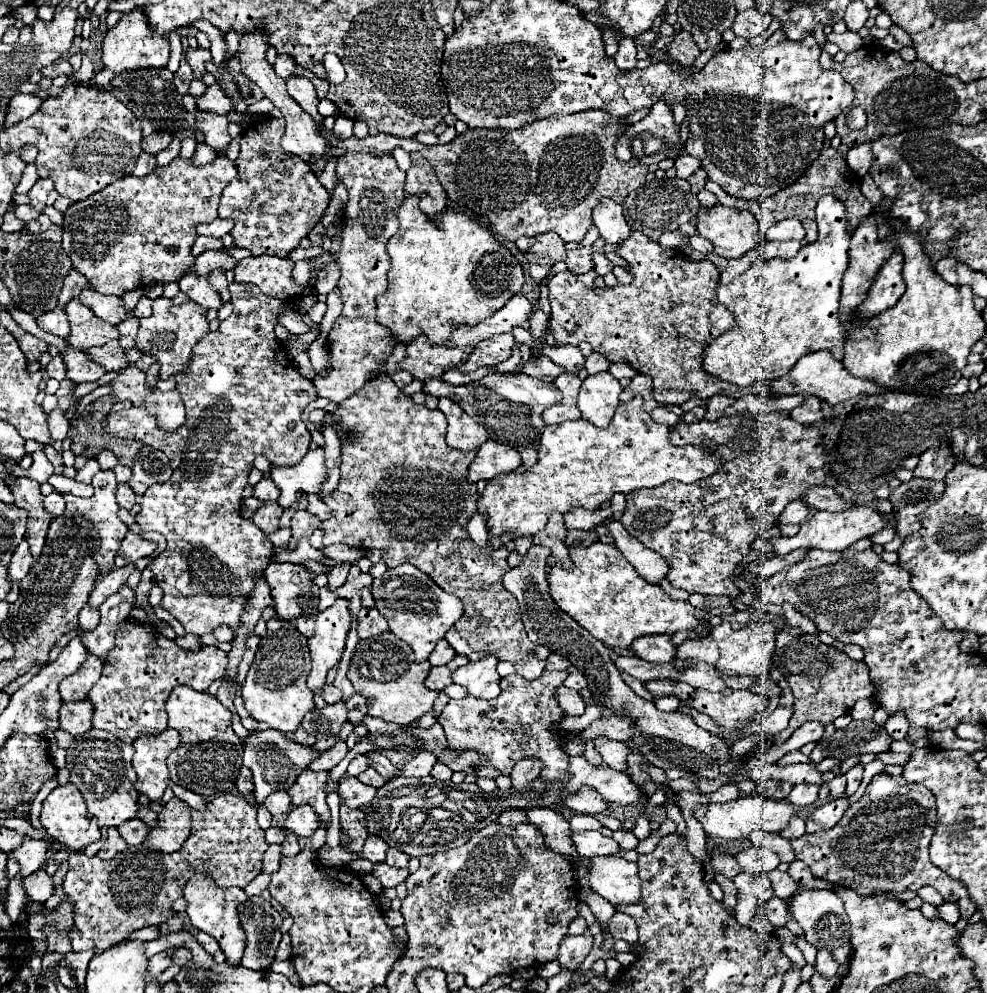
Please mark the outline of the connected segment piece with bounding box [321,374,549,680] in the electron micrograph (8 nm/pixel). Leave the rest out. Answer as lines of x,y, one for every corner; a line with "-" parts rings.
387,374
369,380
359,392
355,392
355,396
349,396
345,404
339,404
335,416
341,418
339,426
343,432
355,434
357,440
347,440
343,444
341,480
331,494
323,496
323,502
331,508
331,518
321,522
323,546
341,542
361,550
379,548
383,552
383,562
389,568
407,562
423,570
435,584
439,584
439,588
455,594
465,606
463,618
445,636
457,654
467,656
469,660
481,660
487,654
495,654
499,660
511,662
523,678
539,678
545,670
549,650
527,638
517,600
503,588
503,574
509,570
509,550
505,546
499,550
493,550
491,546
479,548
467,534
467,522
477,512
479,496
475,484
467,480
467,468
477,452
459,452
449,448
445,442
447,420
443,418
443,412
415,404
411,396
405,396

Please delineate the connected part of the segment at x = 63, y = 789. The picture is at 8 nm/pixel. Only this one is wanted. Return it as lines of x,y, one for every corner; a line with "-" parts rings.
75,784
57,786
45,800
41,810
43,828
71,850
81,850
101,838
95,820
87,818
87,806

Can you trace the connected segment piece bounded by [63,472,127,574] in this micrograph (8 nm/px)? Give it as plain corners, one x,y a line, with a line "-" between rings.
99,472
93,478
93,486
95,486
95,496
93,498
77,498
73,494
63,494
67,508
65,508
65,516
67,518
83,518
87,522
91,522
97,530
97,536
101,538
101,546
95,550
95,560
99,564
99,574
107,574
113,570
115,566
115,554
121,546
123,536
127,534
127,526
119,520
117,516
117,500
115,500
115,490
117,490
117,480
113,472

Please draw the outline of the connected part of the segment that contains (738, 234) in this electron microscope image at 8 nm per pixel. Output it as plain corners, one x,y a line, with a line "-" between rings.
721,204
697,216
697,234
711,240
713,252
723,258
741,258
763,238
751,210
725,208

